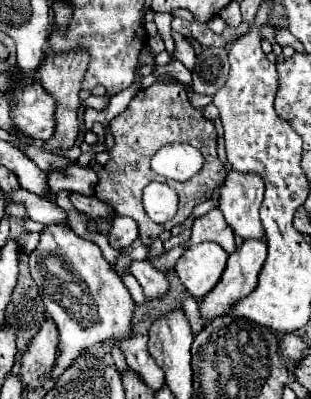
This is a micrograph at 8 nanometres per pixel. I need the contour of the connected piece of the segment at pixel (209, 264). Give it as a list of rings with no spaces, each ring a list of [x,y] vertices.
[[[201,242],[183,252],[175,272],[195,300],[205,298],[219,282],[227,264],[227,252],[215,242]]]

